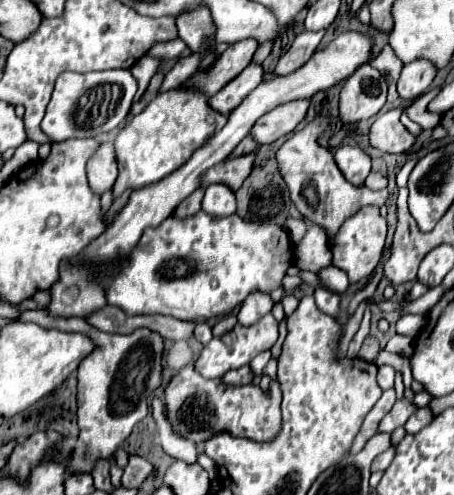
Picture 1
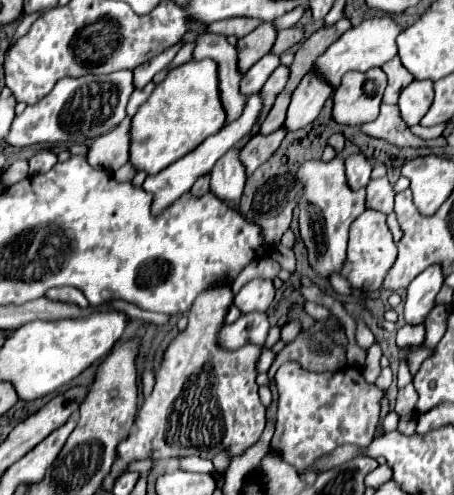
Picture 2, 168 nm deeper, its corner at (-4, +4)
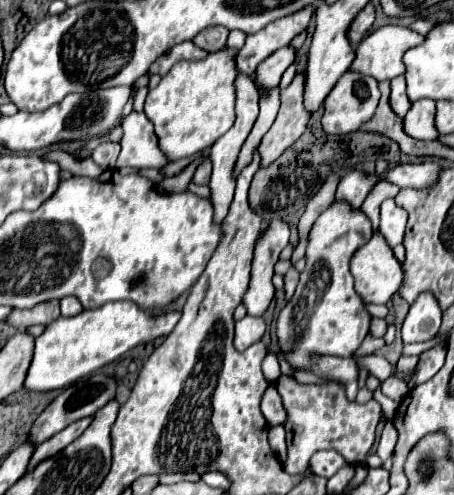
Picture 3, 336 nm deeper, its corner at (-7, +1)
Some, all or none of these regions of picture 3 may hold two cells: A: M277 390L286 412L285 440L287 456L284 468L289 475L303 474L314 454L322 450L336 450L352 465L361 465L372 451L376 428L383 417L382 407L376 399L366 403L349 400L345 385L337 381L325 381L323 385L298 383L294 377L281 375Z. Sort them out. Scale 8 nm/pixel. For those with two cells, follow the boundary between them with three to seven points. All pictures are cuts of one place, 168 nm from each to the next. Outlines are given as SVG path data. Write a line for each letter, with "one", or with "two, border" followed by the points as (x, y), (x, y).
A: one

